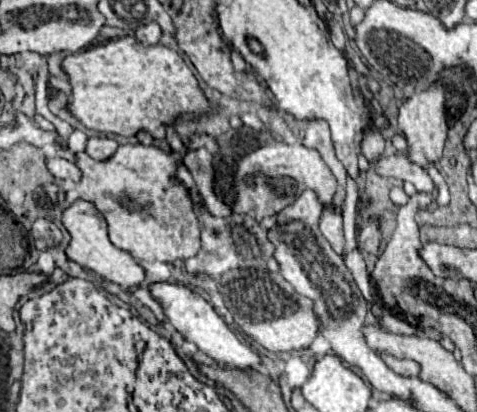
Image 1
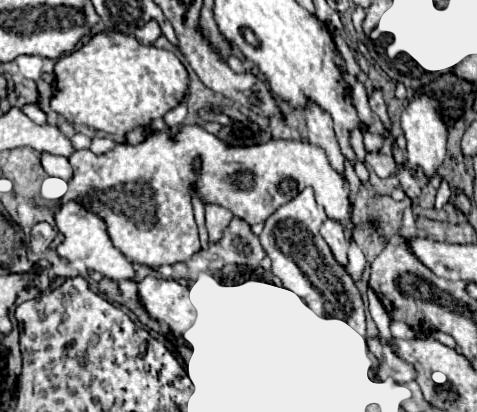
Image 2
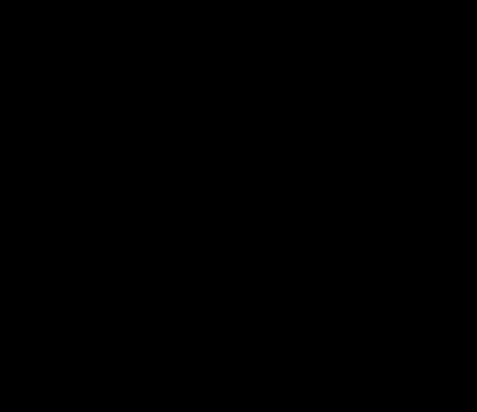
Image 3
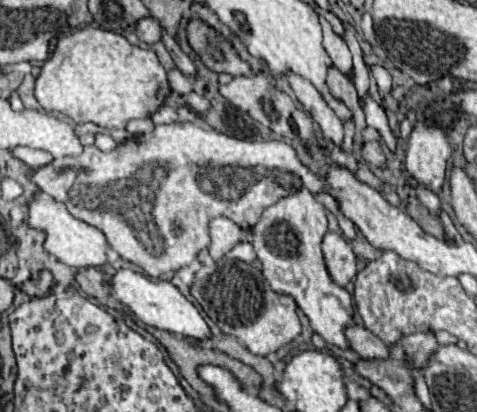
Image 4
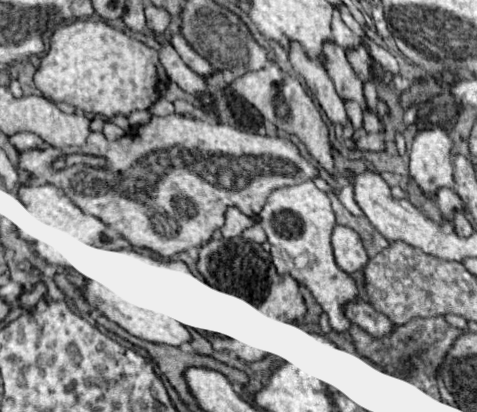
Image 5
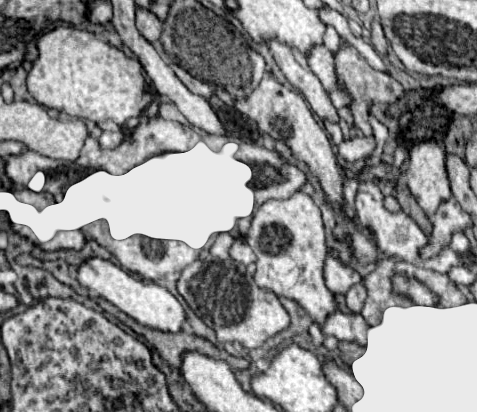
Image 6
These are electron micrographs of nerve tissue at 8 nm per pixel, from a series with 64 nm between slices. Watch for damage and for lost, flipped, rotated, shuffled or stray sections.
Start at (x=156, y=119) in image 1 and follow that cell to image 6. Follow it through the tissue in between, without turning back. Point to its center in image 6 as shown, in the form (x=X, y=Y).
(x=78, y=74)

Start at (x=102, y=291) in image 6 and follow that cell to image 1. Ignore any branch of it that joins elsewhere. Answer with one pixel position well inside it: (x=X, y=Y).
(x=189, y=313)

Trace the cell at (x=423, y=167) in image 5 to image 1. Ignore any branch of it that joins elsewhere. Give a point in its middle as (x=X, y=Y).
(x=423, y=118)

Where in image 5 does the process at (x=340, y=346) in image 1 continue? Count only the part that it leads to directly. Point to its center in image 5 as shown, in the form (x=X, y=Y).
(x=298, y=222)

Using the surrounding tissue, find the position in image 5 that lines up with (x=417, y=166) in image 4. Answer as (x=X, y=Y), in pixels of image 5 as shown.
(x=421, y=159)

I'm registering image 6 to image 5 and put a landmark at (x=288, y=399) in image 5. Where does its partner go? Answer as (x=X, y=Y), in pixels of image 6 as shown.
(x=295, y=388)

